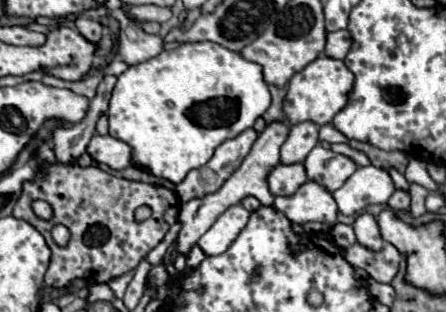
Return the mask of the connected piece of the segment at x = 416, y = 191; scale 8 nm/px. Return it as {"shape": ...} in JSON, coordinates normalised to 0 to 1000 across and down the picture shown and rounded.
{"shape":[[[922,590],[917,596],[917,622],[922,622],[922,686],[926,692],[953,686],[953,628],[962,615],[948,596],[939,596],[939,590]]]}

